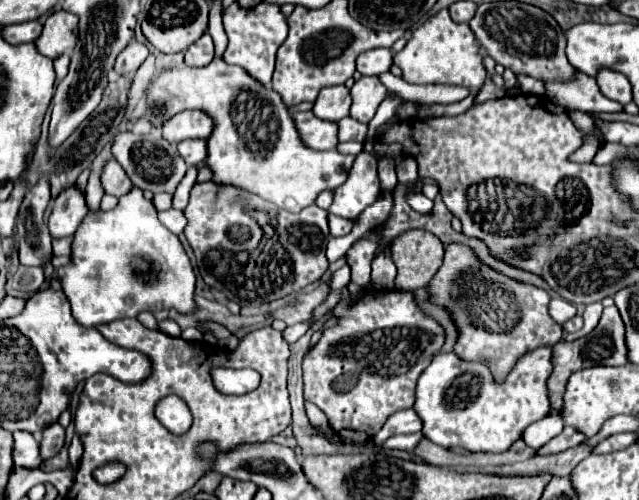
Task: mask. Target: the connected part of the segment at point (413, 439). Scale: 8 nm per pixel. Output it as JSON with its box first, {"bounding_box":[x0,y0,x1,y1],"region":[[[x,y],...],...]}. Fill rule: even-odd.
{"bounding_box":[383,432,423,452],"region":[[[421,432],[415,434],[399,434],[399,436],[391,436],[383,448],[395,448],[395,450],[405,450],[405,452],[413,452],[413,448],[419,444],[419,440],[423,438]]]}

